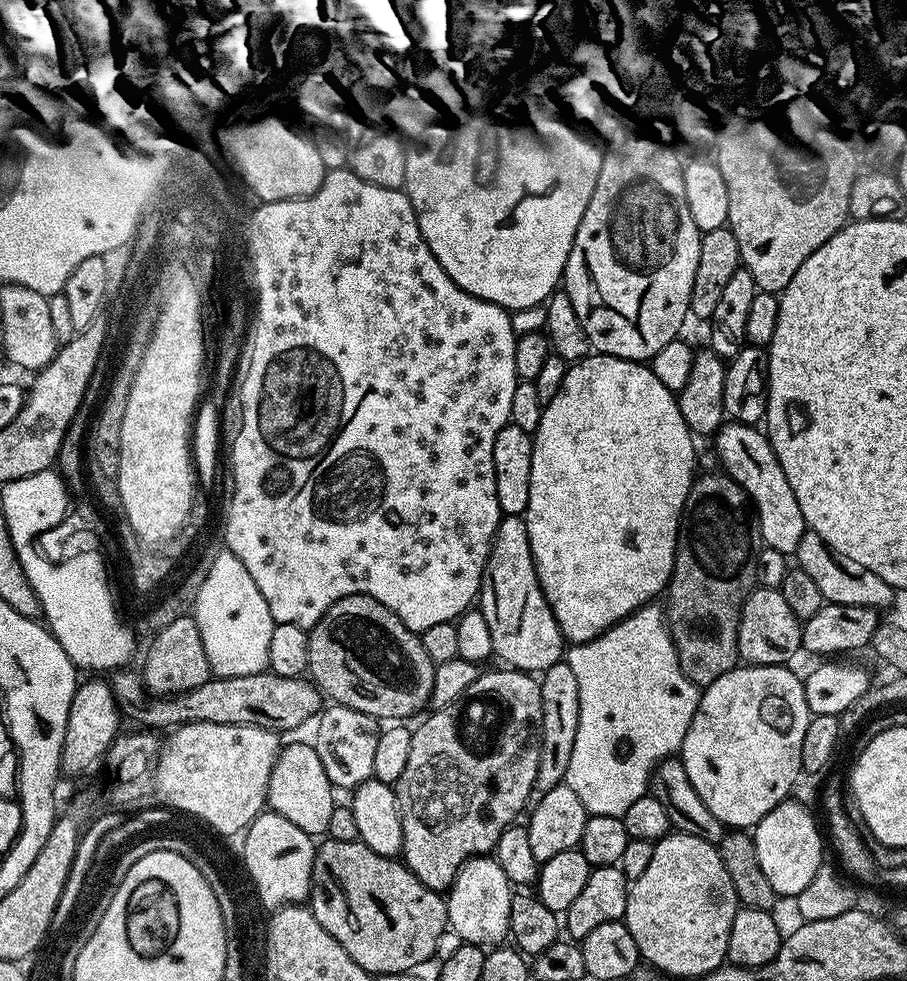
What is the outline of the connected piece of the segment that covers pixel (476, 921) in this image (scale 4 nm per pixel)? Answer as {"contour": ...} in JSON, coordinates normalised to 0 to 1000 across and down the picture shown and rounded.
{"contour":[[[523,873],[513,879],[503,892],[498,904],[493,906],[494,940],[513,962],[547,964],[561,953],[560,937],[567,910],[564,898],[558,895],[553,883],[541,873]]]}

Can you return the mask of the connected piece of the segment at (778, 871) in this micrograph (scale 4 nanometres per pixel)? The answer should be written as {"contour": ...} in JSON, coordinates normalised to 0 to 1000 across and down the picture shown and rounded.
{"contour":[[[870,813],[853,822],[853,826],[846,828],[831,841],[836,883],[840,883],[840,891],[845,891],[845,899],[853,903],[857,914],[877,915],[884,911],[884,907],[893,903],[897,891],[902,891],[905,881],[910,880],[911,856],[902,836],[901,840],[899,834],[891,829],[889,821],[881,820],[877,813]]]}

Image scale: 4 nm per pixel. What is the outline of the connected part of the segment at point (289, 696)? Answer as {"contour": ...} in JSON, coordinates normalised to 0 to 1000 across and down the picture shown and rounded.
{"contour":[[[138,679],[122,686],[123,706],[133,727],[140,733],[142,730],[143,733],[151,734],[154,737],[151,739],[163,744],[173,744],[172,742],[189,744],[201,738],[213,738],[224,734],[237,738],[275,738],[286,742],[310,744],[309,742],[326,742],[330,738],[337,737],[340,733],[343,735],[355,722],[353,702],[344,696],[343,692],[335,689],[311,691],[307,687],[294,683],[284,687],[271,687],[270,689],[240,689],[223,695],[223,699],[214,699],[214,703],[193,705],[191,709],[174,709],[160,702],[159,690],[153,684],[144,685],[143,682],[144,680]]]}

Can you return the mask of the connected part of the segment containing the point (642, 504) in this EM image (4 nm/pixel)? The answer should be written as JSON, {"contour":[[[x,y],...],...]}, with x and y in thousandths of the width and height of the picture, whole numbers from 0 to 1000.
{"contour":[[[649,361],[643,367],[634,368],[620,385],[619,396],[605,412],[600,413],[593,438],[587,450],[587,474],[584,475],[584,512],[577,527],[580,544],[584,548],[584,561],[591,574],[593,593],[600,602],[602,614],[611,626],[627,657],[645,656],[659,650],[669,640],[676,640],[684,632],[696,628],[703,620],[720,615],[723,607],[731,604],[741,590],[741,578],[745,572],[745,546],[750,543],[750,525],[763,490],[768,484],[767,457],[763,454],[765,441],[759,437],[752,426],[746,405],[725,385],[721,385],[718,374],[705,367],[691,367],[680,363]]]}

